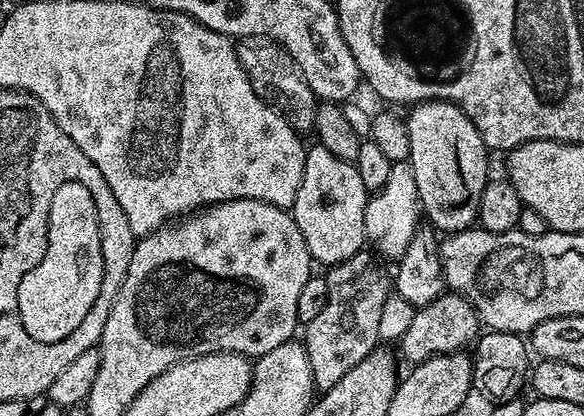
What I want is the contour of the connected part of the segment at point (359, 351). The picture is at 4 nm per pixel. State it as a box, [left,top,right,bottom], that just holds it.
[304,253,391,392]

